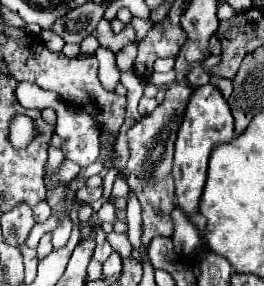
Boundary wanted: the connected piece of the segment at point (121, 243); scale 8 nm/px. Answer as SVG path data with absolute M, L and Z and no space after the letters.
M111 231L107 234L106 240L111 245L112 249L118 252L123 259L131 256L132 246L126 234Z

